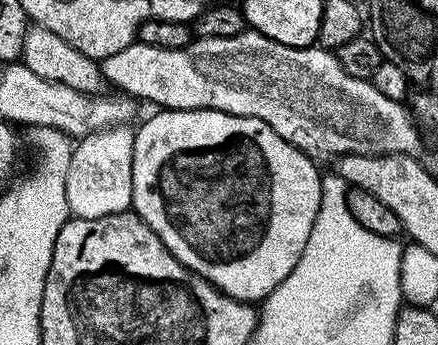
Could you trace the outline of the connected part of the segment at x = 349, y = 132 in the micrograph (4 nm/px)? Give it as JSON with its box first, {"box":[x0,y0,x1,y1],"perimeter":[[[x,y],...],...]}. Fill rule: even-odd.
{"box":[99,30,422,162],"perimeter":[[[245,30],[238,33],[236,37],[196,38],[193,39],[191,44],[187,44],[181,48],[146,46],[139,42],[133,42],[130,46],[126,46],[126,50],[118,50],[118,54],[110,54],[110,58],[99,61],[99,65],[101,77],[107,83],[109,80],[116,87],[113,89],[116,89],[125,96],[133,97],[140,102],[149,100],[152,104],[160,104],[156,106],[164,110],[179,110],[181,112],[211,110],[214,112],[228,112],[232,116],[253,116],[262,122],[266,122],[266,126],[270,126],[279,136],[286,138],[286,142],[290,142],[299,152],[304,152],[316,162],[321,162],[320,160],[326,159],[327,156],[332,156],[331,158],[342,156],[391,156],[394,152],[403,152],[406,156],[416,156],[419,153],[422,132],[411,111],[401,101],[386,98],[386,94],[382,94],[380,90],[375,88],[371,80],[350,78],[350,74],[346,74],[346,70],[342,70],[340,61],[336,59],[335,55],[329,49],[319,46],[291,48],[290,46],[282,46],[278,42],[266,38],[260,32]]]}

